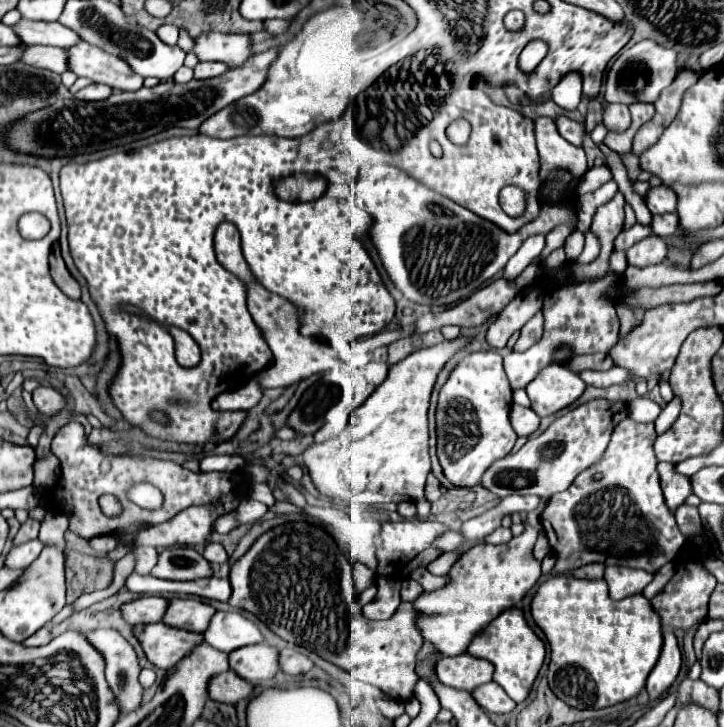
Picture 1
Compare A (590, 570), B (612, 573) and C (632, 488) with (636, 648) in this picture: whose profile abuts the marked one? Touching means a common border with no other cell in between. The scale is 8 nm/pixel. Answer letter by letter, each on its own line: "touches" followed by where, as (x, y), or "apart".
A: touches (585, 578)
B: touches (619, 599)
C: touches (562, 573)

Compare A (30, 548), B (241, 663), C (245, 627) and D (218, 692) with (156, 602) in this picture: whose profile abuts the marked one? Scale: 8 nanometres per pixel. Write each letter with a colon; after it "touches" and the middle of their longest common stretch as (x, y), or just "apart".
A: apart
B: apart
C: apart
D: apart

